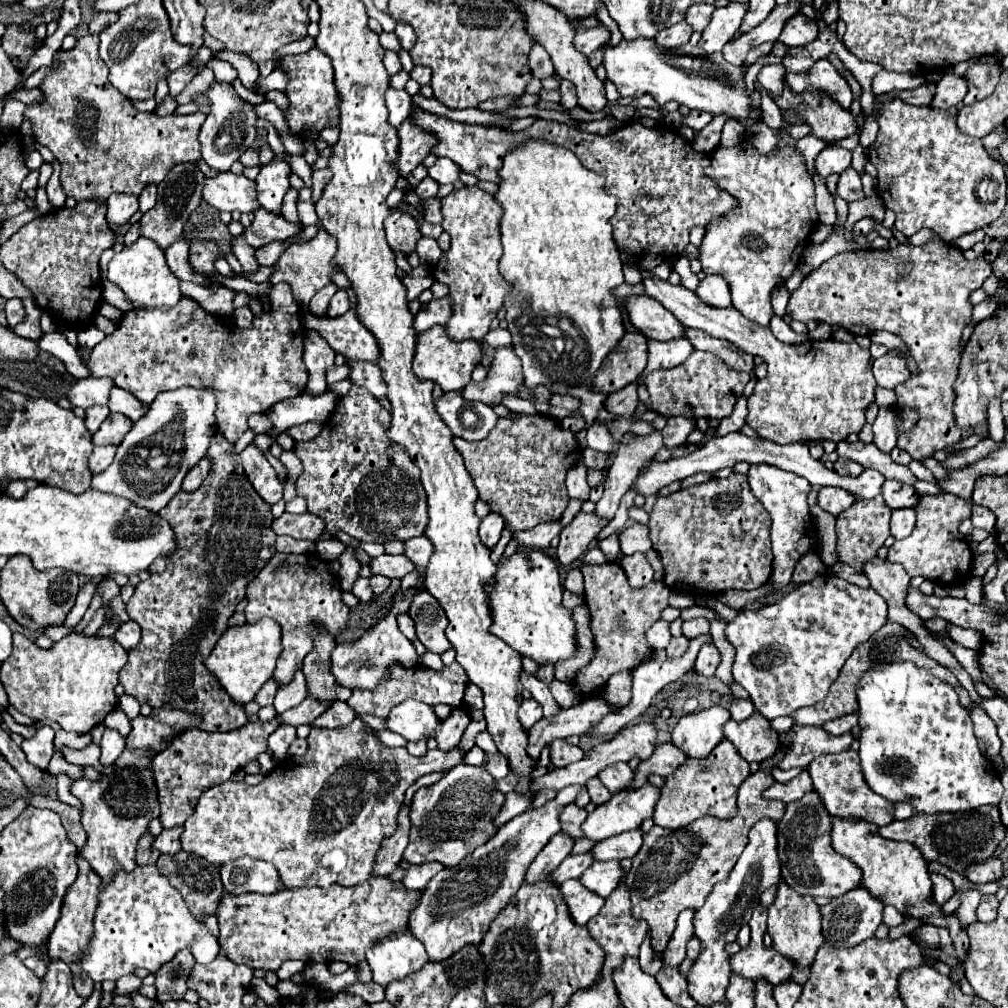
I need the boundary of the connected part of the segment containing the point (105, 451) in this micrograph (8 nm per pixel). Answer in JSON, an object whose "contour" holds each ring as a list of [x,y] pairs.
{"contour":[[[113,445],[95,447],[93,453],[91,453],[91,457],[89,457],[89,471],[93,471],[93,475],[105,471],[113,463],[115,451],[117,451],[117,447],[113,447]]]}

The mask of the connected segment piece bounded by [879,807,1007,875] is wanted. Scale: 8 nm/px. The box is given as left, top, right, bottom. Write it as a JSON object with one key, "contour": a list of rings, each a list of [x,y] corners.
{"contour":[[[983,807],[971,813],[943,813],[943,815],[913,815],[903,821],[893,821],[885,827],[879,827],[879,833],[885,839],[901,839],[913,843],[927,861],[937,861],[947,865],[961,875],[969,863],[977,863],[993,857],[997,845],[1005,839],[1005,827],[999,819],[997,807]]]}

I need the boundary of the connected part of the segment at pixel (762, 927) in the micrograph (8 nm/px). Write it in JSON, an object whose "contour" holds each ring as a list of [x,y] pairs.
{"contour":[[[759,905],[749,921],[751,943],[747,949],[731,957],[733,973],[739,973],[751,981],[767,979],[771,985],[783,983],[793,973],[793,963],[783,955],[777,955],[773,947],[763,945],[763,935],[767,931],[767,907]]]}

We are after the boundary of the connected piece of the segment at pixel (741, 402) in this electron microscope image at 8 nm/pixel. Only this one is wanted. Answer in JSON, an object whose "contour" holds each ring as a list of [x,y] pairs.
{"contour":[[[742,395],[736,402],[735,409],[733,409],[729,417],[721,419],[721,423],[719,423],[717,431],[715,431],[715,437],[723,437],[729,431],[739,431],[745,425],[745,417],[747,417],[747,414],[747,398]]]}

